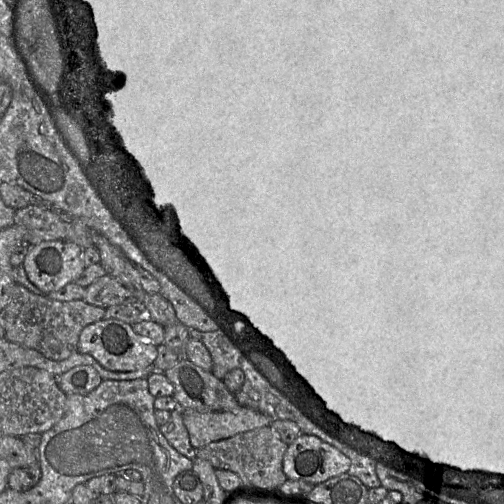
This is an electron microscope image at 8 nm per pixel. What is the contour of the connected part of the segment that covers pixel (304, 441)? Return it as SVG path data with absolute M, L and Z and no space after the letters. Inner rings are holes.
M301 433L284 454L283 471L289 480L313 485L347 473L350 459L316 436Z

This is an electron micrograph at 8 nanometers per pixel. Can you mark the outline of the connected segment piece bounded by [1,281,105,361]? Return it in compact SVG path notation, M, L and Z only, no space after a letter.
M14 281L11 299L1 315L7 340L34 349L48 359L62 361L77 351L82 329L102 320L104 312L105 309L90 305L84 300L64 302L36 295Z

